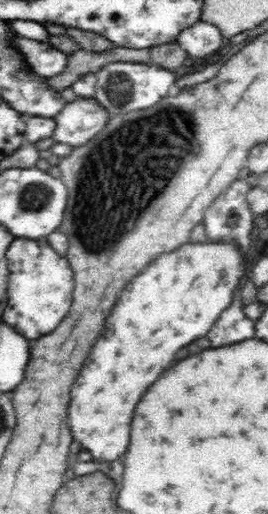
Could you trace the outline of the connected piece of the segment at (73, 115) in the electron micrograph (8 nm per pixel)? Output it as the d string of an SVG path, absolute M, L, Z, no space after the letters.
M77 98L54 117L55 129L51 139L55 143L77 148L89 143L109 121L109 113L95 98Z

